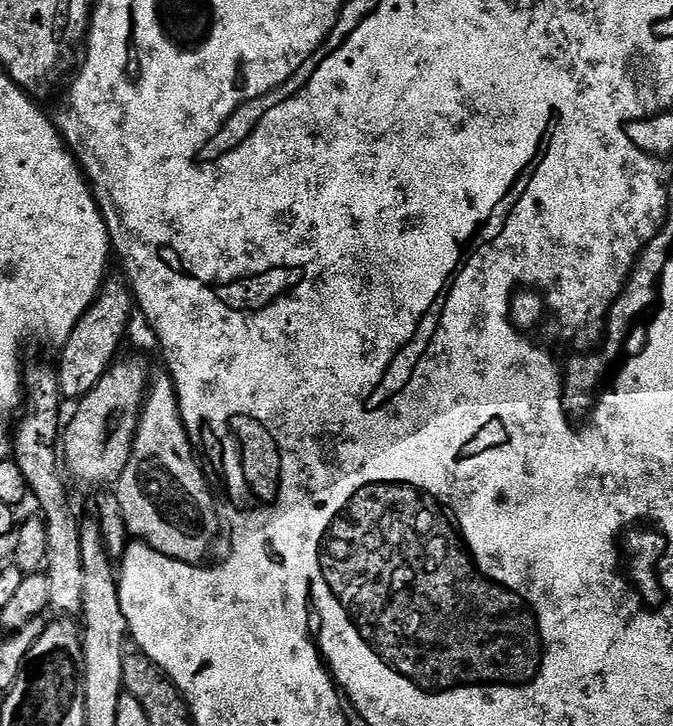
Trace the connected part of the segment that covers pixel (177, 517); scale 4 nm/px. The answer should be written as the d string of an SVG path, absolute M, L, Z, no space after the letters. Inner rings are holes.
M160 370L157 376L155 373L151 377L144 406L140 409L136 436L132 440L132 453L128 456L126 470L122 470L120 479L114 485L114 491L118 498L118 506L122 506L122 518L126 518L129 533L137 541L149 544L155 552L161 552L163 556L168 556L172 560L185 560L187 564L203 561L203 556L211 550L212 543L220 532L216 500L208 489L209 477L198 456L196 461L195 455L197 456L197 453L194 451L192 439L188 437L180 417L176 386L167 371Z

